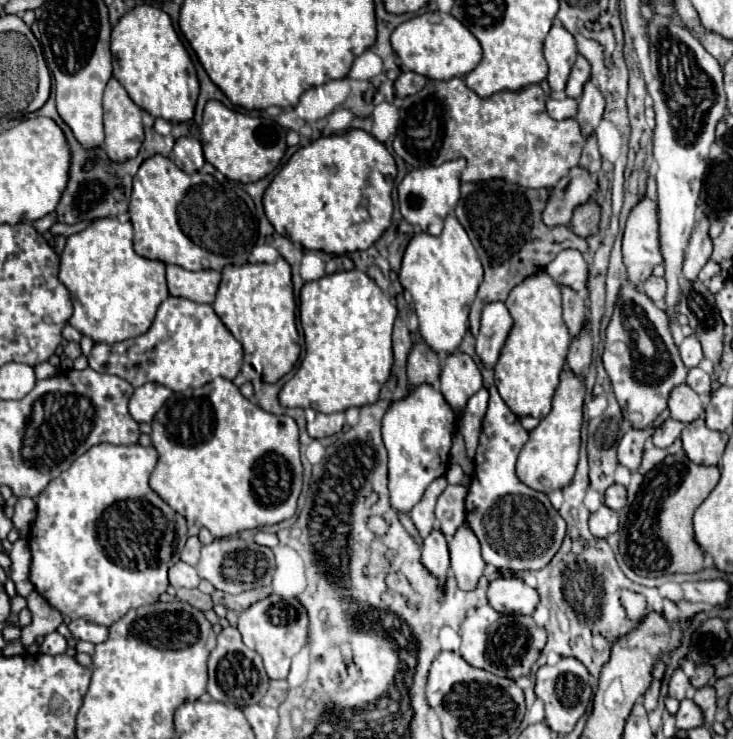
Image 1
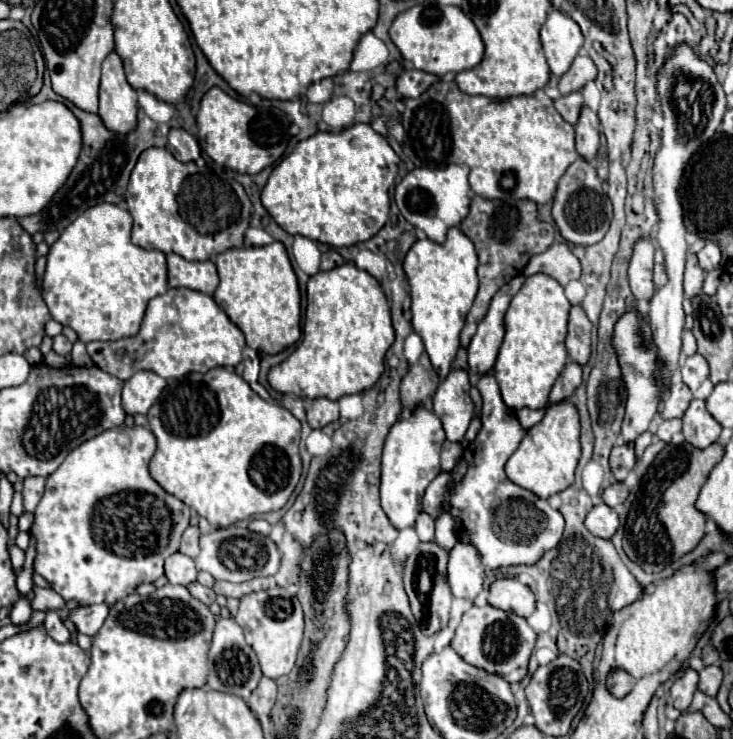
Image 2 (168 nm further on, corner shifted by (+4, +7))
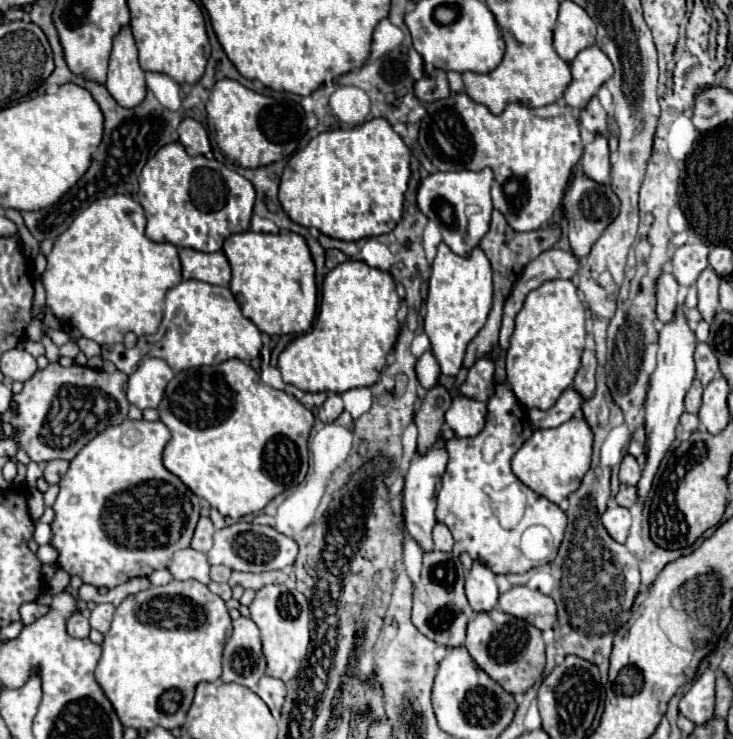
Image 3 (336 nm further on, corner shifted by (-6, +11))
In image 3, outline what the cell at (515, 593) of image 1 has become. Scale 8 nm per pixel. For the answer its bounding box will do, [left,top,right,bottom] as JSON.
[499,587,557,631]

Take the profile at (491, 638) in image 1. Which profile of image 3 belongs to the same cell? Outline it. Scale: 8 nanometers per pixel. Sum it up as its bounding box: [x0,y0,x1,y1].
[465,609,545,695]

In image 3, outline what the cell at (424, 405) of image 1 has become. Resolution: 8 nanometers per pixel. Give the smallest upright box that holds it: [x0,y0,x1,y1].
[403,439,447,553]

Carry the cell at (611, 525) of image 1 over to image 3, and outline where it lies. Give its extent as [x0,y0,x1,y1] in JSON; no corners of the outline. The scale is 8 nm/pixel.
[601,499,631,543]

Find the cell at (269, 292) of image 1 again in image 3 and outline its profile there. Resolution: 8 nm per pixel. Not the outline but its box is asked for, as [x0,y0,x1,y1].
[223,233,317,335]

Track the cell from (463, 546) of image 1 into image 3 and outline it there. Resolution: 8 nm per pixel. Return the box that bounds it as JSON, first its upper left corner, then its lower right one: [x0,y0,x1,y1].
[465,563,497,613]

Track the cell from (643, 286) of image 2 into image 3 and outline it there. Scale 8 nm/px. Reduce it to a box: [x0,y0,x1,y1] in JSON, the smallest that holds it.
[657,271,679,323]

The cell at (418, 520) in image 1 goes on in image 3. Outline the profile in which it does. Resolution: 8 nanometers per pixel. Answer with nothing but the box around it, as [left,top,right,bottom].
[433,523,453,551]

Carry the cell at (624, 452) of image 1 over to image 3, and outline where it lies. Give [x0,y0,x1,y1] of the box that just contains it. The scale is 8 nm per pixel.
[619,455,641,485]

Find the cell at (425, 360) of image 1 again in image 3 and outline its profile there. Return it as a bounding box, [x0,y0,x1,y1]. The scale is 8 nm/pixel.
[415,385,451,453]

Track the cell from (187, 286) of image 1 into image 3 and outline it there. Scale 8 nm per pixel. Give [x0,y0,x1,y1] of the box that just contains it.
[179,249,231,287]

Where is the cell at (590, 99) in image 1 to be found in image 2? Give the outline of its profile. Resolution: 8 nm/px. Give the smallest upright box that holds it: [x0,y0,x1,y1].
[575,105,599,161]

